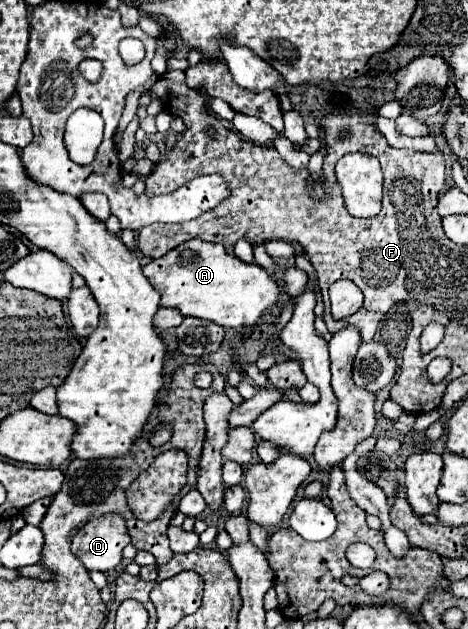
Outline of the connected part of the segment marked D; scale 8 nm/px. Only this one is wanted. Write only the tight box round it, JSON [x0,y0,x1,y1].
[71,514,129,572]

